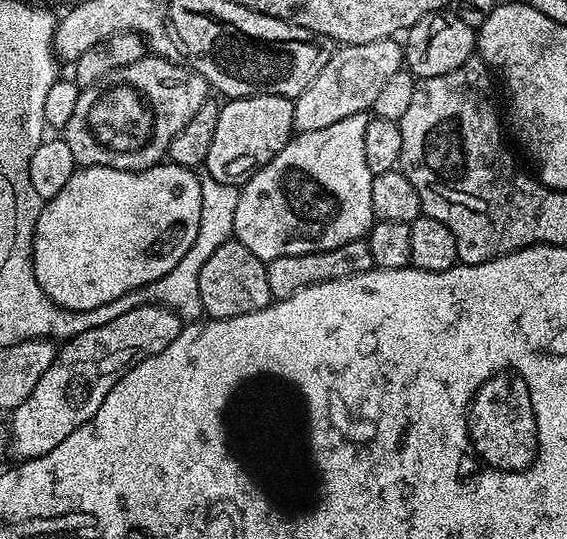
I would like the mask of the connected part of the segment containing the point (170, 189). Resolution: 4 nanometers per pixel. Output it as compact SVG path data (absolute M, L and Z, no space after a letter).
M160 162L140 172L93 166L79 168L57 198L46 201L31 247L33 274L48 298L71 312L97 310L117 298L157 282L185 258L201 226L201 179L192 169Z

